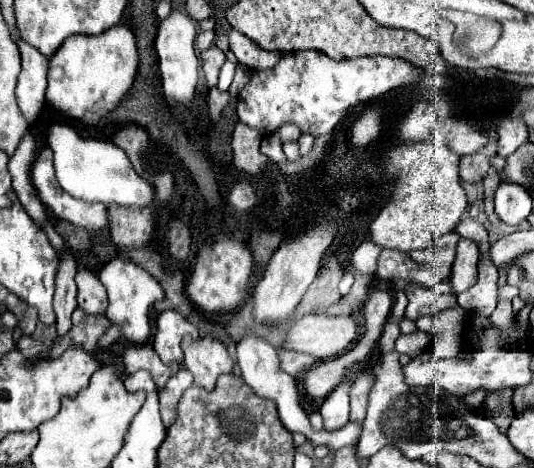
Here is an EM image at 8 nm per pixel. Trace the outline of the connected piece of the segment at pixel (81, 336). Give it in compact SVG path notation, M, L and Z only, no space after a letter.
M76 309L72 315L72 331L64 337L56 337L52 345L50 359L56 359L60 353L64 353L70 347L80 347L88 353L98 351L98 341L106 333L106 329L112 325L106 315L86 315L82 309Z

